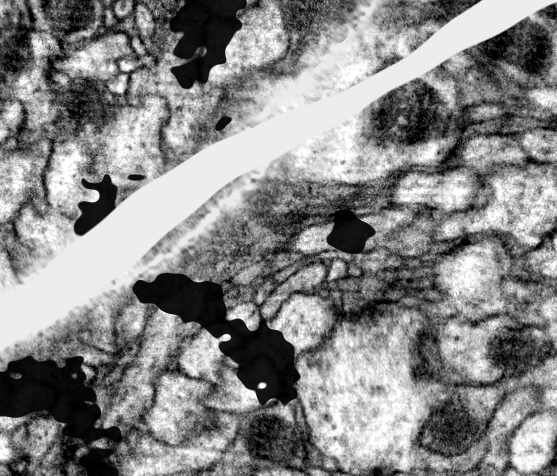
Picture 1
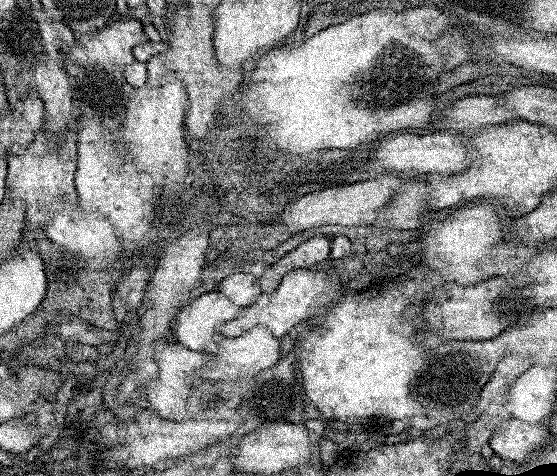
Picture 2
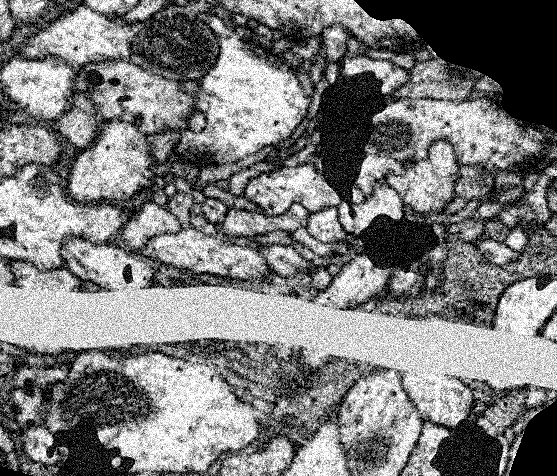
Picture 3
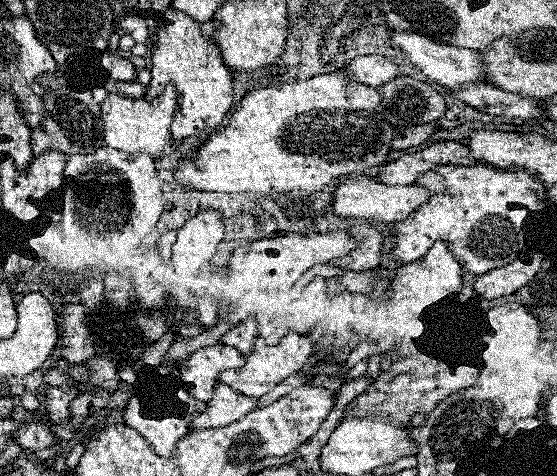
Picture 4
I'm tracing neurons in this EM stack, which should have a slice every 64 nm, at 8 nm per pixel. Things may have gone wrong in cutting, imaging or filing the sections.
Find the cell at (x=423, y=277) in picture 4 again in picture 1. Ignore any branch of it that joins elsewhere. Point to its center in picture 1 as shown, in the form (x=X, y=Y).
(x=471, y=275)

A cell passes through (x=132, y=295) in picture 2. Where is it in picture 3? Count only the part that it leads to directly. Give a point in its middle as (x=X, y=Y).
(x=406, y=280)

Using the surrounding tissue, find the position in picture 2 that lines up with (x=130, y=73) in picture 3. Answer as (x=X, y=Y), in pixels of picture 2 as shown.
(x=474, y=331)

